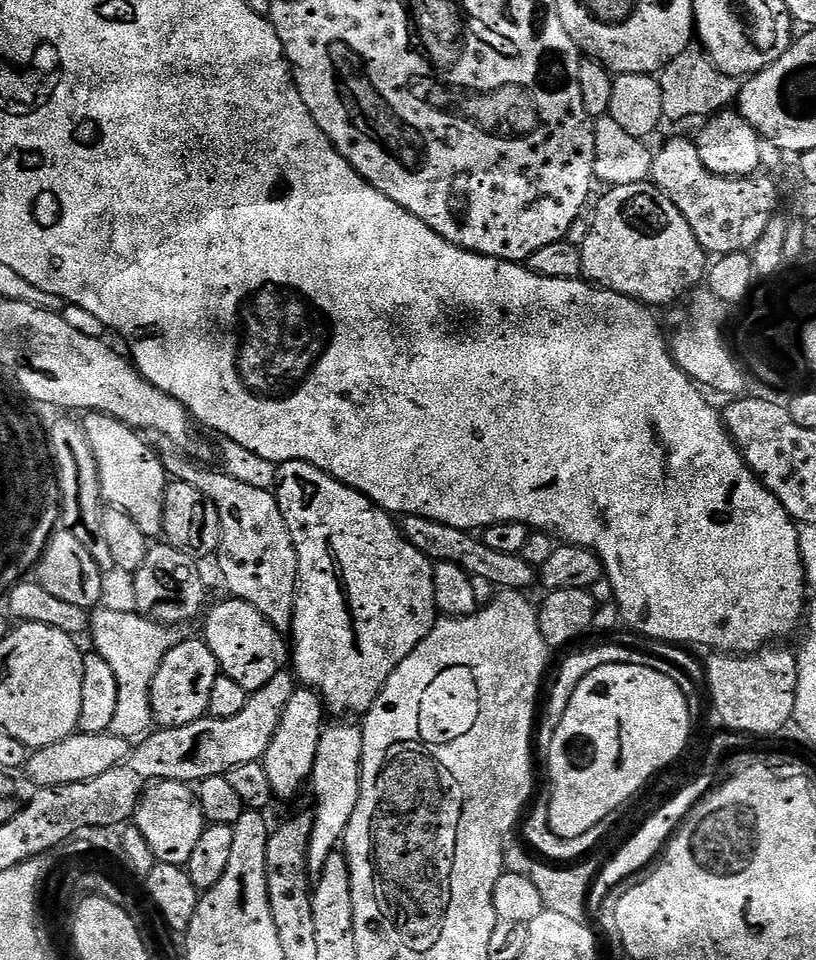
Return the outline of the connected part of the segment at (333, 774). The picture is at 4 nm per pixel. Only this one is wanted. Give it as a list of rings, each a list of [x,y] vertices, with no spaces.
[[[332,724],[321,731],[318,742],[318,754],[310,777],[310,789],[316,795],[316,812],[312,821],[312,834],[308,847],[308,874],[318,878],[326,858],[341,847],[350,818],[358,806],[358,794],[362,786],[362,746],[364,734],[359,727],[352,724]]]

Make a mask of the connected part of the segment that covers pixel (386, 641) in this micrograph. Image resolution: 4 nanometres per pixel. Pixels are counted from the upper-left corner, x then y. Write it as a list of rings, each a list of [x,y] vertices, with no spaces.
[[[291,460],[279,465],[280,485],[274,488],[276,500],[280,503],[282,514],[286,518],[286,526],[290,530],[290,538],[296,547],[298,554],[298,580],[296,582],[296,606],[292,615],[292,627],[290,635],[290,664],[294,669],[294,676],[301,685],[315,688],[320,693],[321,700],[329,709],[336,712],[360,712],[367,713],[372,703],[380,696],[380,691],[386,686],[390,674],[409,656],[436,627],[438,613],[436,611],[436,599],[434,598],[434,574],[432,573],[433,561],[418,550],[415,543],[407,540],[401,525],[394,521],[393,513],[385,512],[383,508],[376,507],[369,496],[363,496],[358,490],[338,482],[330,474],[318,470],[313,464],[307,464],[301,460]]]

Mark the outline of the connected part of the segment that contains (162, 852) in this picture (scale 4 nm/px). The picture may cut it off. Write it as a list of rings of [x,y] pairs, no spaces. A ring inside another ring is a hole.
[[[162,780],[145,791],[136,806],[134,827],[142,830],[150,850],[162,864],[187,865],[206,827],[204,811],[195,791],[183,780]]]

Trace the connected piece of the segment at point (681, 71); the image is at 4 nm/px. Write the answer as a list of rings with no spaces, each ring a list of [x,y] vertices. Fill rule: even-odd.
[[[681,50],[664,65],[658,79],[662,90],[664,120],[692,120],[695,116],[711,117],[737,103],[742,87],[734,76],[723,76],[703,51]]]

